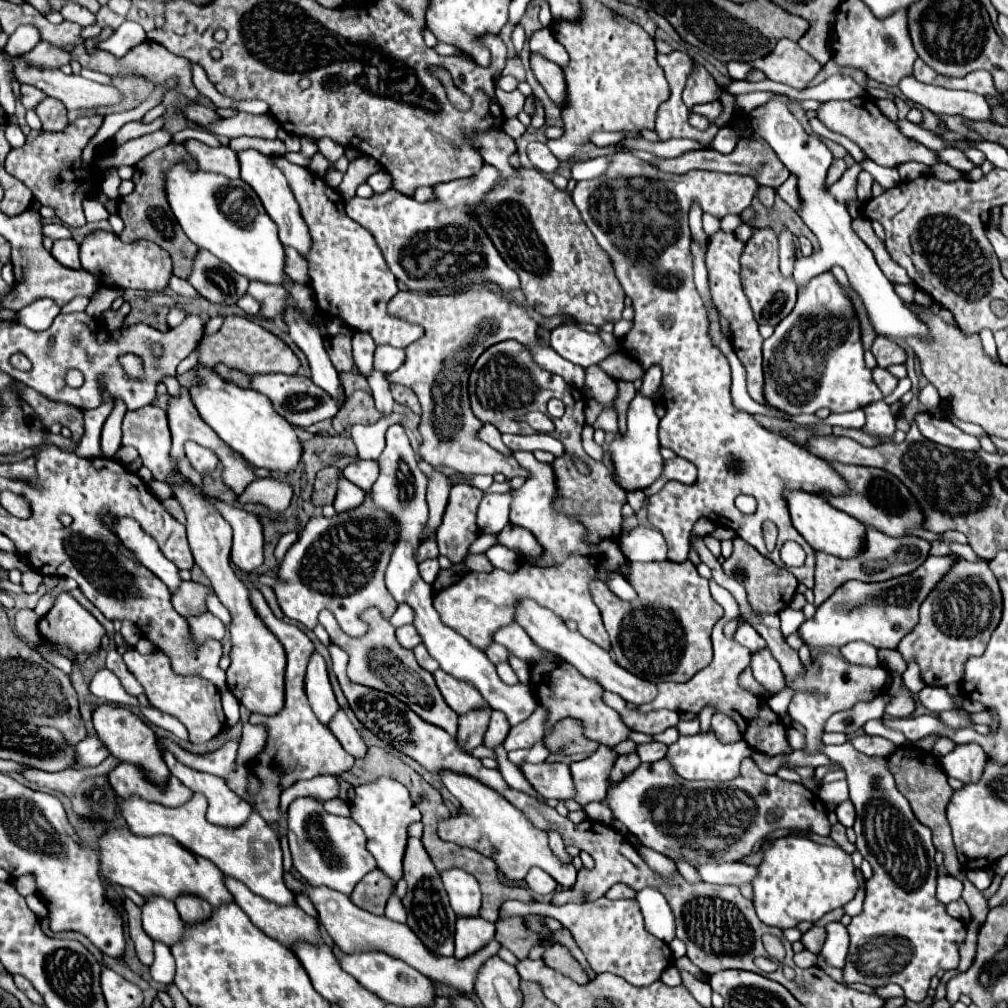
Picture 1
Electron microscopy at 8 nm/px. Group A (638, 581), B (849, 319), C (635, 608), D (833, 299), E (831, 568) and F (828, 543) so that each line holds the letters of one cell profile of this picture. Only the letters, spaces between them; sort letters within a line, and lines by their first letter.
A C
B D
E
F

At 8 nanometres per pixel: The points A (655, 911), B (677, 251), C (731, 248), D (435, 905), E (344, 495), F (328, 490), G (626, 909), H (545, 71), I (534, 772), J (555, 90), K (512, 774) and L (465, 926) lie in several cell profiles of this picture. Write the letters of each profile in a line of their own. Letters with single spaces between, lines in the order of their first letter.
A
B
C
D
E
F
G
H J
I
K
L

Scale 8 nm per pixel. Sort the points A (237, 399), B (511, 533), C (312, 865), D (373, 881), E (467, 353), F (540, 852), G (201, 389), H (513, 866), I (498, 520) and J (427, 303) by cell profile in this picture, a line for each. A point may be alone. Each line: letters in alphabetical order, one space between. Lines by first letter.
A G
B
C
D
E J
F H
I

